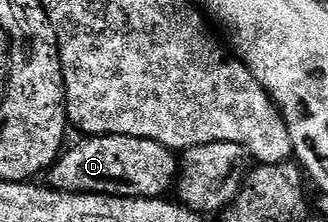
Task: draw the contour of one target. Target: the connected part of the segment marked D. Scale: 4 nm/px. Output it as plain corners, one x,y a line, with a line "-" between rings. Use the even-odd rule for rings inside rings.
89,135
78,145
70,144
48,170
48,188
61,193
98,193
112,197
151,197
161,199
167,189
172,190
179,172
179,157
176,152
163,143
151,139
139,139
131,135

